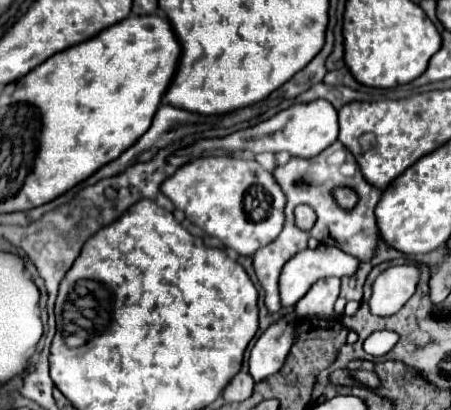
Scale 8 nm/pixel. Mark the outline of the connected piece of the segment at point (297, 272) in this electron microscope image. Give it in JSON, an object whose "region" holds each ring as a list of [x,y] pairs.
{"region":[[[319,244],[315,250],[307,248],[307,250],[299,252],[297,256],[294,256],[285,264],[279,277],[279,292],[282,306],[290,307],[297,304],[307,294],[307,290],[321,278],[327,278],[327,276],[337,276],[337,278],[353,276],[357,272],[359,264],[361,262],[355,256],[345,254],[337,246],[323,246],[323,244]]]}

